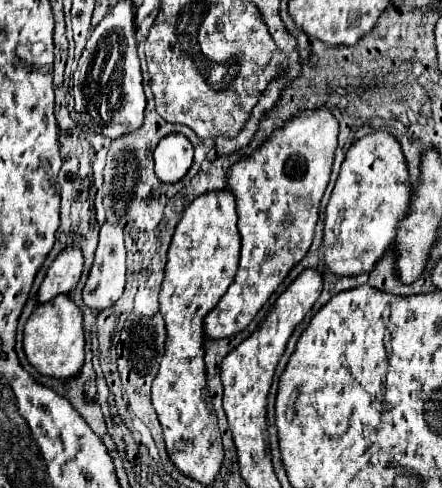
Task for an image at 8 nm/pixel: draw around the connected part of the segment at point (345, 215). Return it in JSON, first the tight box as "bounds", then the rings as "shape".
{"bounds":[323,131,413,275],"shape":[[[377,131],[377,135],[365,135],[357,143],[351,145],[351,149],[345,155],[345,161],[339,171],[339,179],[335,183],[333,195],[329,199],[329,205],[325,209],[325,217],[331,217],[327,221],[327,227],[323,227],[323,263],[333,275],[363,275],[371,273],[379,259],[395,247],[397,243],[397,227],[401,225],[401,219],[409,215],[409,199],[413,195],[413,185],[409,181],[409,169],[405,163],[405,155],[401,151],[399,141],[393,135],[387,135],[385,131]]]}

